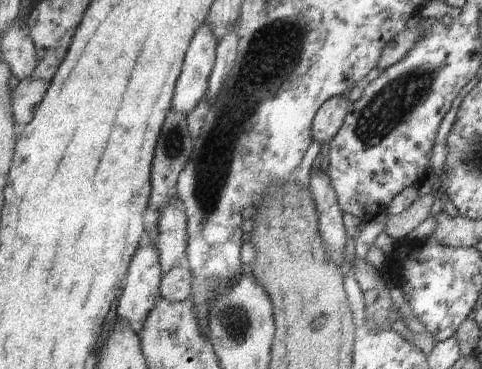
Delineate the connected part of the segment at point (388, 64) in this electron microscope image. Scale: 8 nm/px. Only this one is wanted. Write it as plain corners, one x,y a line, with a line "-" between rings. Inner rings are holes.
420,18
419,25
415,30
405,30
401,32
393,41
389,42
384,49
378,69
383,72
401,63
411,52
413,48
424,38
424,32
430,28
437,20
434,18

